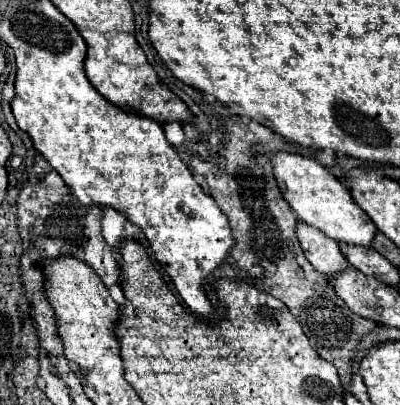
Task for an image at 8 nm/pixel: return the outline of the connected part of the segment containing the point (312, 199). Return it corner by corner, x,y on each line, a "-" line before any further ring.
277,152
277,154
273,154
271,162
273,162
275,180
283,192
283,198
289,202
291,210
295,212
295,216
301,222
321,230
325,236
333,238
341,246
353,244
353,246
369,248
373,244
377,226
355,204
349,190
327,168
323,168
313,158
307,158
301,154
291,154
291,152

